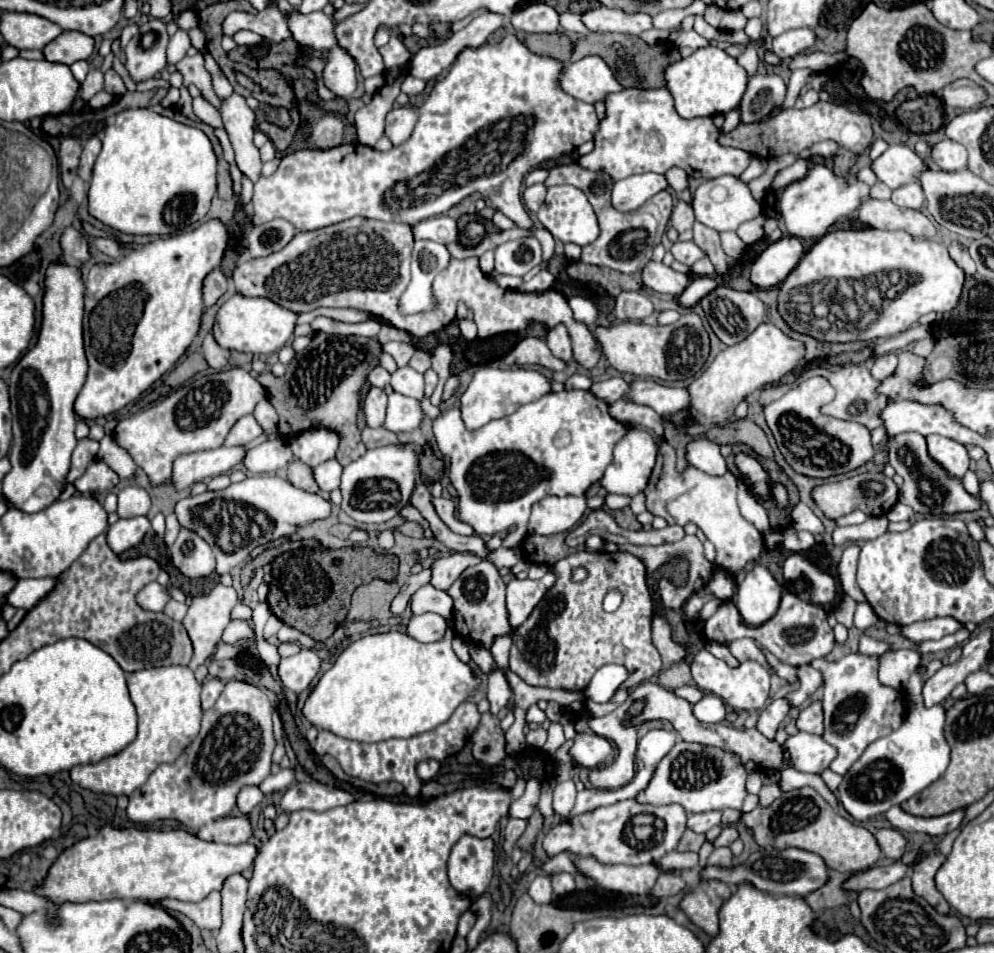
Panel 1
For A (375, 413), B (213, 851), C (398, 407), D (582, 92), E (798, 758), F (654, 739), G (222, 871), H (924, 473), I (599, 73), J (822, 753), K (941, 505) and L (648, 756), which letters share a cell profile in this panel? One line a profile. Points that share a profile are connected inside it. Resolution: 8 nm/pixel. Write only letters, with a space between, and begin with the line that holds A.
A
B G
C
D I
E J
F L
H K

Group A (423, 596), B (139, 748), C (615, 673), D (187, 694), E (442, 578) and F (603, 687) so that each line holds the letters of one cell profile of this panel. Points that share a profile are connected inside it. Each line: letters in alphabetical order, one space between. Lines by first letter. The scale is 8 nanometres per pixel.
A
B D
C F
E

